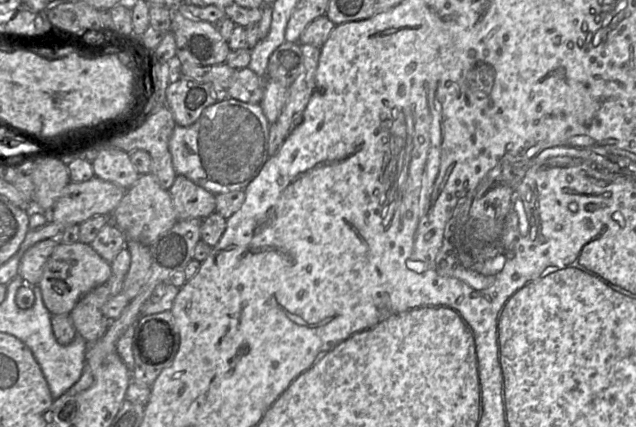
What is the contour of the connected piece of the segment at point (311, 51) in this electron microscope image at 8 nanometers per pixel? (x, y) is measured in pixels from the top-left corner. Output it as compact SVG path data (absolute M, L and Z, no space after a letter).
M309 44L300 47L303 56L302 70L288 87L286 103L276 121L286 138L303 121L304 111L315 89L315 75L320 57L320 48Z

